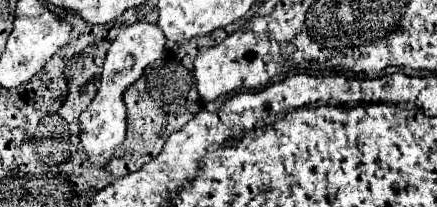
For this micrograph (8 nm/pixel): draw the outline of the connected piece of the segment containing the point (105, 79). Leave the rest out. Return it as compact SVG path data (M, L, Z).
M136 22L136 24L122 28L120 34L116 36L116 40L112 42L106 62L102 66L102 80L100 80L98 94L96 94L94 102L80 116L80 130L82 130L80 140L82 140L84 152L86 152L90 164L104 166L112 158L114 150L124 142L126 106L122 102L122 92L142 76L142 72L148 64L152 64L154 60L158 60L164 54L164 44L166 44L166 38L162 36L162 30L150 22Z

